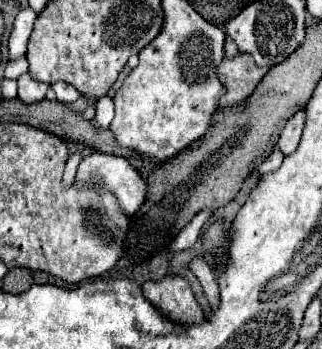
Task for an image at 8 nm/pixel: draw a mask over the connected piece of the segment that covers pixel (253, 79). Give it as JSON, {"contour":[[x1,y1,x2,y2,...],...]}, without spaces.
{"contour":[[240,52,234,58,224,56,216,68,216,74,226,88,224,96,218,102,218,110,238,106,250,98,260,80,266,76,266,66,256,66,250,54]]}

